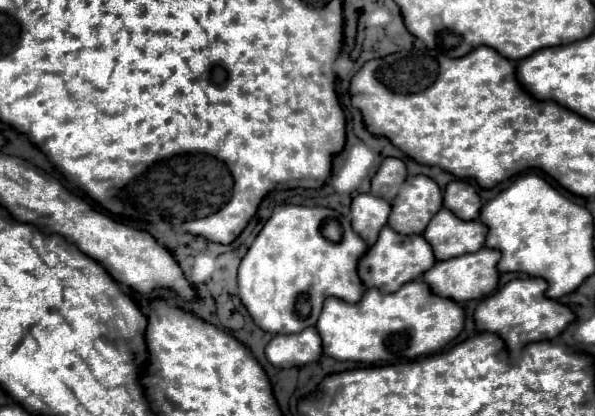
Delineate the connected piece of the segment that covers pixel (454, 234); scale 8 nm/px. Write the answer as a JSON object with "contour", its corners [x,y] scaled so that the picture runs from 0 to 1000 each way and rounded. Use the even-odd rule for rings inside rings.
{"contour":[[[741,500],[718,538],[711,572],[728,596],[731,625],[755,625],[815,591],[818,548],[805,529],[771,529],[758,505]]]}

